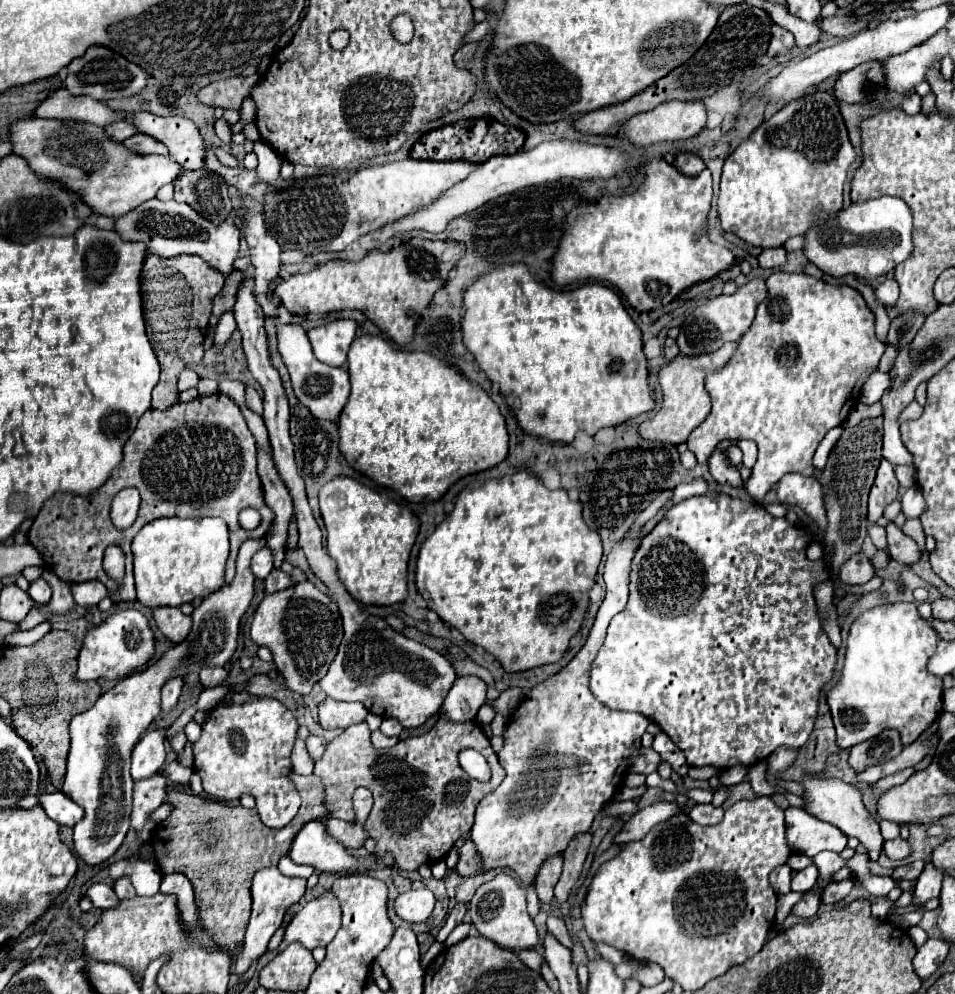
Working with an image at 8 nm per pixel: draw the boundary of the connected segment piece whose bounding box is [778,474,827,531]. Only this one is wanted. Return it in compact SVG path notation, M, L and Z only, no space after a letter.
M786 474L778 482L778 500L786 504L798 504L818 522L820 530L826 529L827 519L816 478L804 474Z

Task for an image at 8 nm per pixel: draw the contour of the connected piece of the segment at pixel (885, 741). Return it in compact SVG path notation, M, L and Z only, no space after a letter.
M884 730L878 736L850 748L848 764L856 772L864 772L868 766L884 764L902 752L900 734L896 730Z

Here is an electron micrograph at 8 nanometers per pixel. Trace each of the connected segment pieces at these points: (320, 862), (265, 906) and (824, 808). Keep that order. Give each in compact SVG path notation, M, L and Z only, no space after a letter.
M310 820L304 824L292 840L288 856L296 864L314 866L318 872L342 872L356 870L366 864L370 866L392 866L392 856L384 856L376 860L358 860L348 854L342 842L332 838L322 820Z
M264 868L256 872L252 882L252 914L250 914L250 920L246 926L246 938L244 938L246 946L244 946L244 954L236 962L238 976L242 976L250 968L252 960L260 958L266 952L266 946L270 938L274 936L274 932L280 928L286 910L298 904L298 900L304 896L304 890L306 890L306 878L284 876L278 868Z
M812 774L812 776L806 776L804 778L804 802L806 802L806 810L808 814L824 820L824 822L830 822L834 826L838 826L846 836L854 836L860 840L860 844L868 850L868 858L872 862L876 862L880 858L880 852L882 852L882 844L884 844L884 838L880 834L880 826L878 826L878 820L872 818L872 814L864 808L862 804L862 794L842 782L842 780L834 780L834 778L826 778L824 774Z

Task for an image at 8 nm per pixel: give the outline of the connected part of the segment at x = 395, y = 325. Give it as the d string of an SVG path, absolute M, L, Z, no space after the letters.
M412 238L396 250L372 250L360 262L332 260L308 274L294 274L276 286L276 296L290 314L328 314L338 310L364 312L382 332L400 346L414 340L416 322L430 306L438 288L446 284L448 272L464 254L464 244Z

